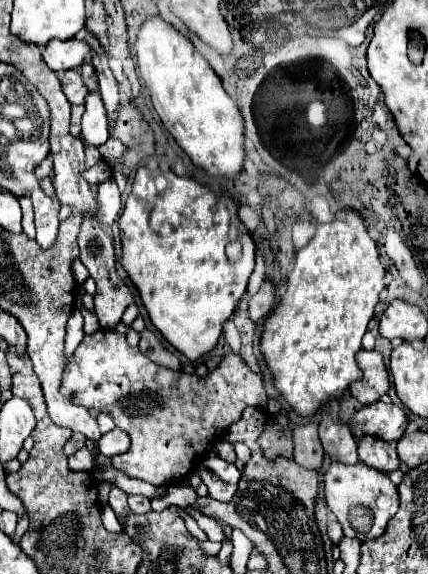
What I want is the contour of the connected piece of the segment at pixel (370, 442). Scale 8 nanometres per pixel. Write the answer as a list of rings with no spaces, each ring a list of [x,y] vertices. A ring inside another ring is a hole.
[[[362,435],[360,437],[358,457],[366,465],[378,467],[378,471],[384,471],[384,473],[390,473],[390,471],[398,469],[398,465],[400,465],[396,445],[384,441],[384,439],[378,439],[374,435]]]

